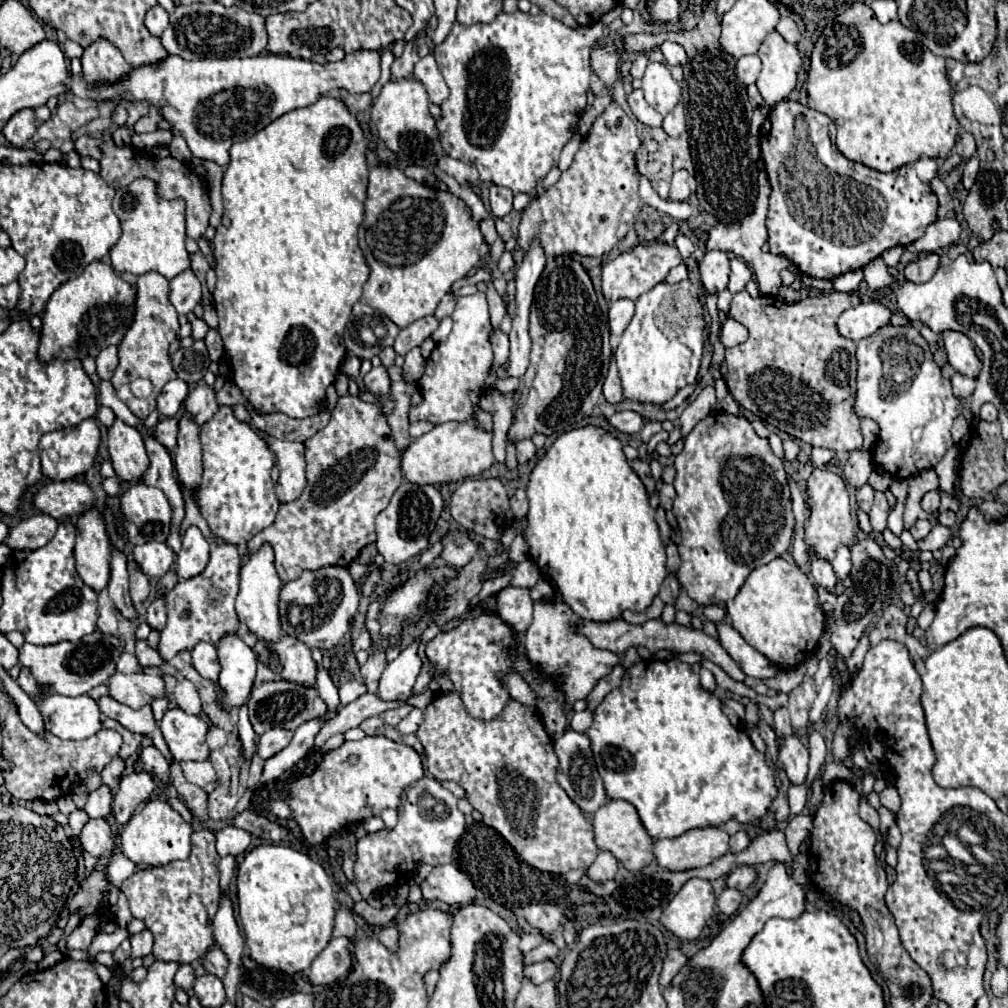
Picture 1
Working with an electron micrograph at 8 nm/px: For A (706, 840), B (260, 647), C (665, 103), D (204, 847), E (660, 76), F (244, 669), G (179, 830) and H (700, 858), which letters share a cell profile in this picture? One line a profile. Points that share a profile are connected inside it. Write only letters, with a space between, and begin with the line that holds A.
A H
B
C E
D
F
G

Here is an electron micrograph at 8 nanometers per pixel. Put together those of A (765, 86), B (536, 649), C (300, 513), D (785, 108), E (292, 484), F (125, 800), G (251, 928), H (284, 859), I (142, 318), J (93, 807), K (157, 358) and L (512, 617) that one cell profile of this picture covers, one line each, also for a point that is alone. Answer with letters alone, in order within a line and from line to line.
A
B
C
D
E
F
G H
I K
J
L

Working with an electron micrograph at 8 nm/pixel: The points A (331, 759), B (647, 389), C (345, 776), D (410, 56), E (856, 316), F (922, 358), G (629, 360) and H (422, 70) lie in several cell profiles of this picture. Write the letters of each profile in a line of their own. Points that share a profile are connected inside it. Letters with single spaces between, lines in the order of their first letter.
A C
B G
D
E
F
H

